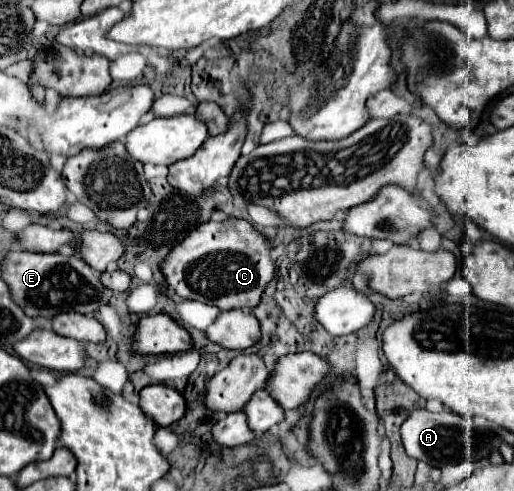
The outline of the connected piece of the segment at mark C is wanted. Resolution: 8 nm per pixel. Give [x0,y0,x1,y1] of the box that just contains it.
[161,218,275,310]

